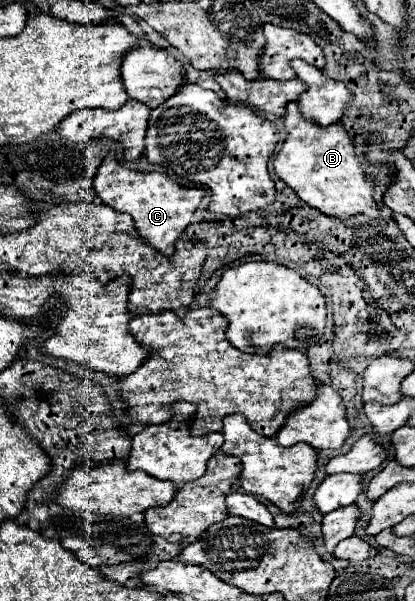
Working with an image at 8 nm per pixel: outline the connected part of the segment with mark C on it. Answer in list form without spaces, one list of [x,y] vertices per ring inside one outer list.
[[[113,152],[103,160],[103,164],[97,170],[95,190],[103,204],[107,204],[119,212],[127,212],[137,226],[139,238],[143,238],[149,246],[153,246],[157,252],[161,252],[165,256],[169,256],[175,250],[173,248],[175,240],[191,224],[193,212],[199,208],[199,204],[205,196],[205,190],[201,186],[193,186],[193,188],[179,186],[177,182],[169,180],[161,172],[141,174],[137,170],[125,168],[115,160]]]

